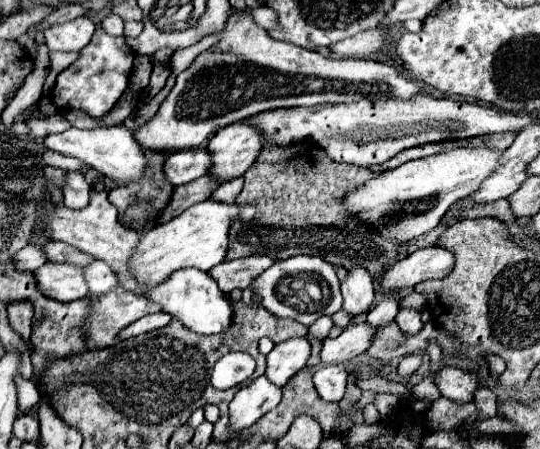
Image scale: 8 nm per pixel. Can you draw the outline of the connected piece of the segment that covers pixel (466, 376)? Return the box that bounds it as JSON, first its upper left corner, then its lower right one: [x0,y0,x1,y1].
[435,367,481,405]

